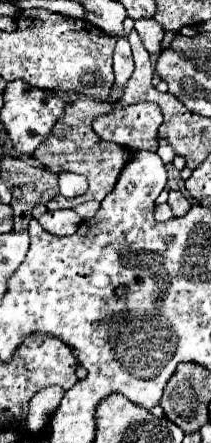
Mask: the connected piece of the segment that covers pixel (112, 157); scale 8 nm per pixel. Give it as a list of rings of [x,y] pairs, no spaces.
[[[93,99],[69,101],[65,105],[65,113],[61,115],[61,119],[53,125],[53,131],[43,139],[43,143],[37,147],[37,151],[31,153],[43,167],[49,167],[53,173],[57,173],[57,175],[61,171],[81,173],[89,179],[89,185],[91,185],[87,195],[83,195],[81,199],[65,199],[59,195],[51,203],[47,203],[47,209],[71,209],[71,207],[79,205],[79,201],[87,201],[87,199],[103,201],[105,195],[113,191],[117,177],[119,177],[123,165],[127,163],[129,153],[117,143],[107,143],[107,141],[99,139],[99,135],[93,131],[91,121],[95,117],[99,117],[101,113],[111,113],[109,103],[101,103],[101,101],[93,101]]]

